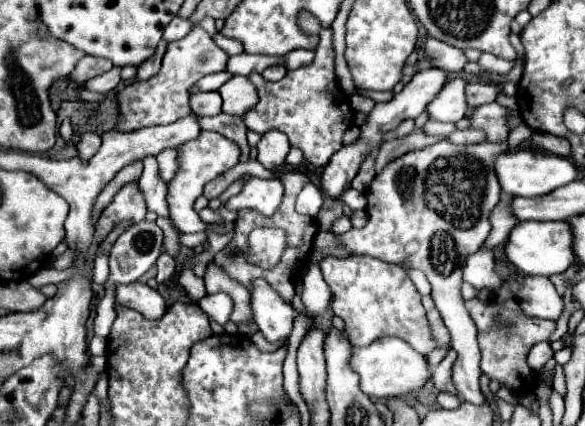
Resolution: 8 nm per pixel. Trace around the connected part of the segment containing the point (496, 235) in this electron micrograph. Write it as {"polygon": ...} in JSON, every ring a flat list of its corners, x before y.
{"polygon":[[502,194,502,200,494,208,494,212,490,214,492,232,486,238,486,242,484,242,484,246,488,246,488,248,496,248,502,242,506,242,510,230,518,224,518,218,514,218,510,214,510,198,512,198,512,194]]}

